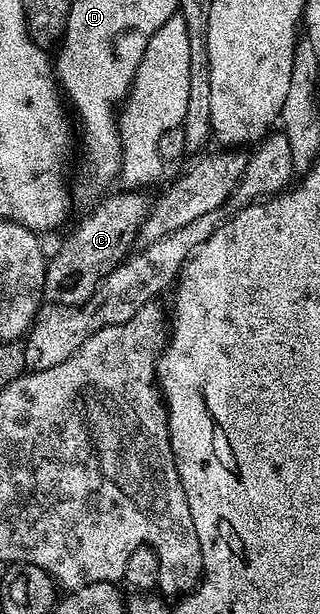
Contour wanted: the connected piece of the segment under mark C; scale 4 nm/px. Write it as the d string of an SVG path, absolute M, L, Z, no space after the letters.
M120 191L105 197L73 230L69 238L57 249L57 254L48 258L45 267L45 295L44 300L54 305L81 305L91 297L95 287L110 271L120 265L134 248L137 232L145 222L151 204L150 198L145 198L141 191Z

